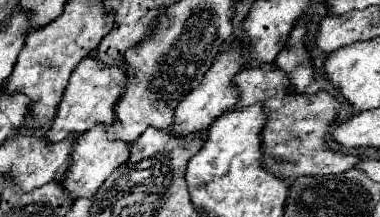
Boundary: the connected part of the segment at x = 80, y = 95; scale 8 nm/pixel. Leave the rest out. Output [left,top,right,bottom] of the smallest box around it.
[48,55,126,141]

